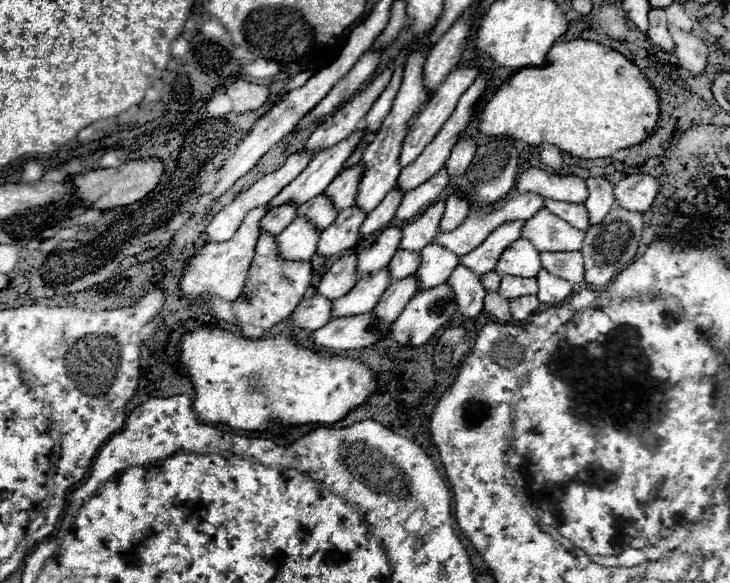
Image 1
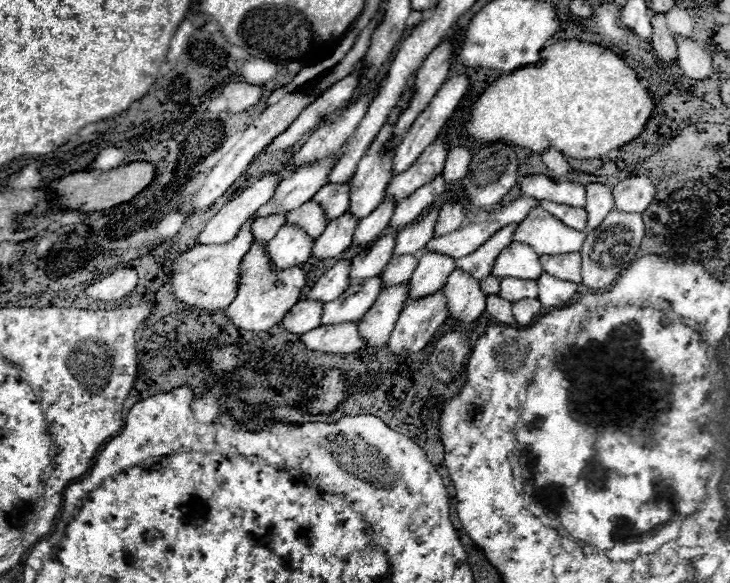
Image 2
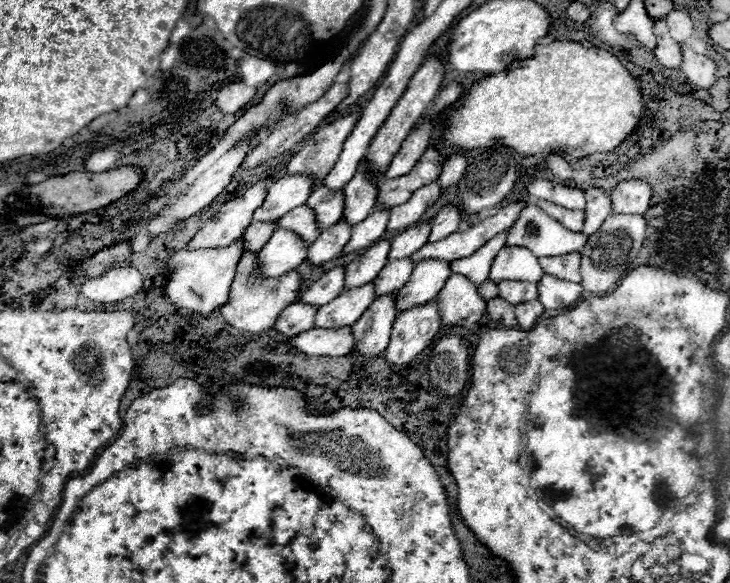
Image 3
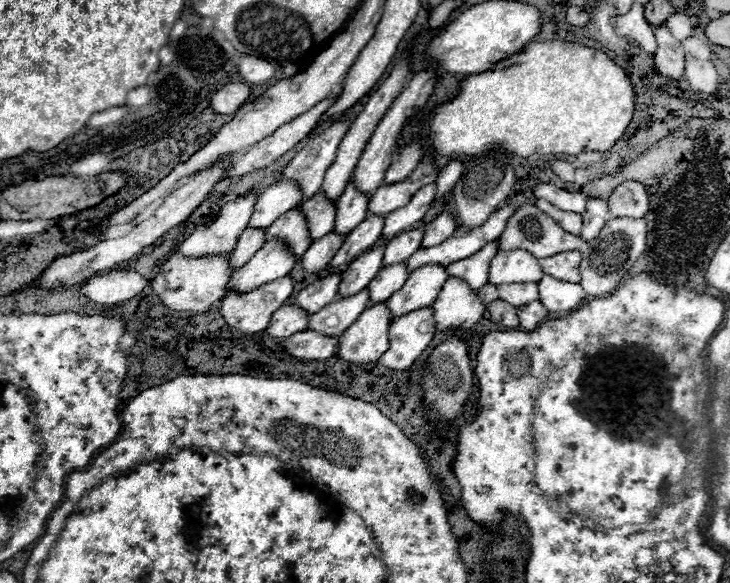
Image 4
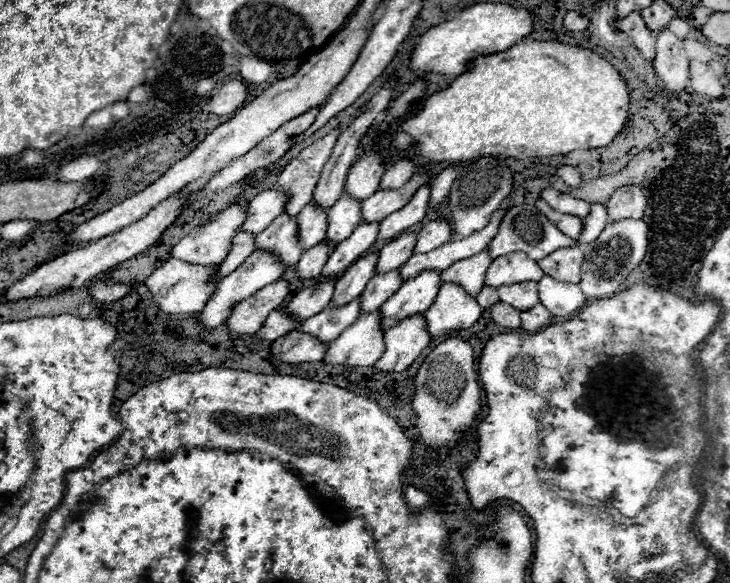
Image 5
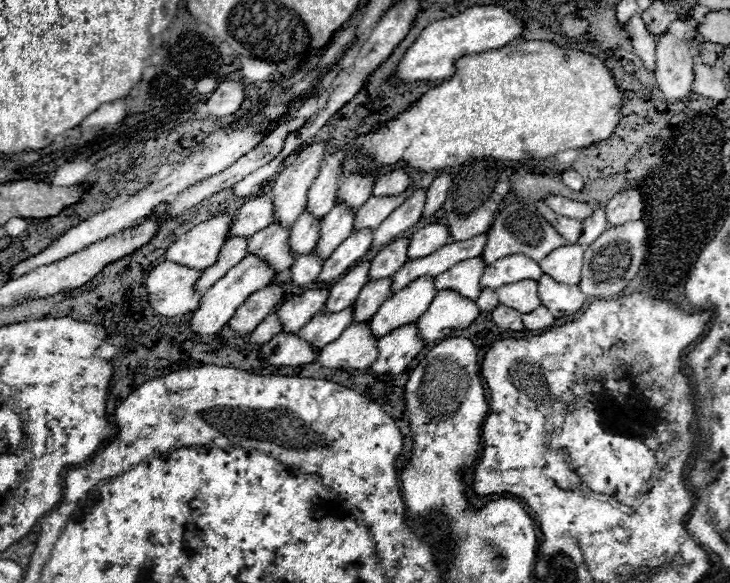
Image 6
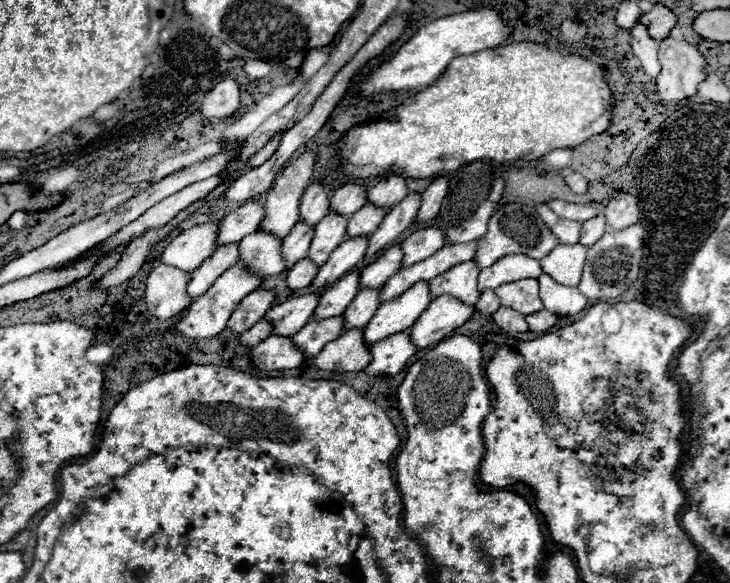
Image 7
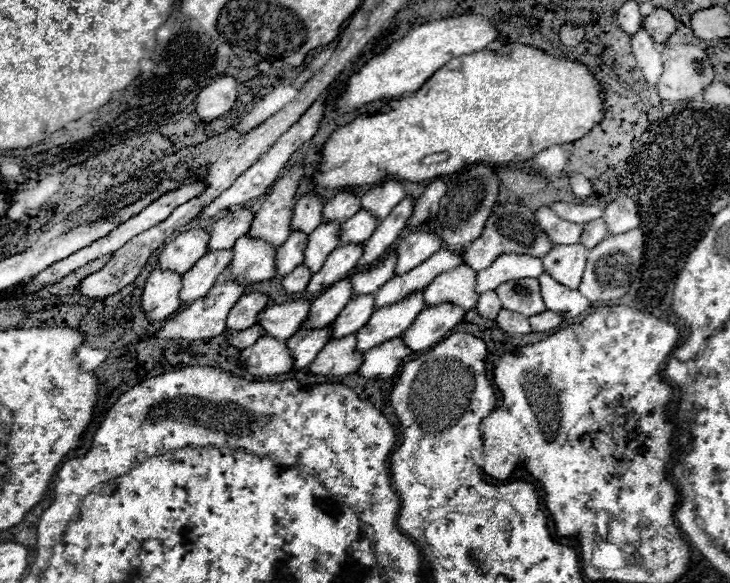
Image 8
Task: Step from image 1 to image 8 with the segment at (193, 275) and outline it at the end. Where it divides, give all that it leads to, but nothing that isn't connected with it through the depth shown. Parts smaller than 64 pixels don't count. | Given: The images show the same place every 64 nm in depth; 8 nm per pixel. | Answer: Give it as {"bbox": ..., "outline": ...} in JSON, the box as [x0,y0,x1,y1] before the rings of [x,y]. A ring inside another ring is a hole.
{"bbox":[142,270,182,320],"outline":[[[152,270],[142,292],[142,308],[146,316],[152,320],[166,320],[176,314],[182,306],[180,288],[182,276],[178,276],[178,272]]]}

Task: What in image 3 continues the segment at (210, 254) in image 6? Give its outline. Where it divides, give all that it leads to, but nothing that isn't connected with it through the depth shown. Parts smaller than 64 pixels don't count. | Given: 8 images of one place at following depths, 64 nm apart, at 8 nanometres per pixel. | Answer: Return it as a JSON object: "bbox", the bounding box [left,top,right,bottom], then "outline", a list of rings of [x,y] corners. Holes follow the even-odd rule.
{"bbox":[188,180,268,250],"outline":[[[260,180],[252,188],[248,188],[240,198],[226,202],[220,212],[212,220],[208,220],[204,228],[198,230],[198,234],[188,244],[188,250],[230,246],[250,226],[252,214],[266,200],[266,194],[268,188]]]}

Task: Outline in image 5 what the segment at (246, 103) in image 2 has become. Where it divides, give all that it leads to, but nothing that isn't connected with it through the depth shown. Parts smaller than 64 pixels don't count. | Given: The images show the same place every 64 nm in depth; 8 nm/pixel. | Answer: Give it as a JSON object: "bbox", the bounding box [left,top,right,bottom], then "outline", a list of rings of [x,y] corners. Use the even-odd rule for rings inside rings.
{"bbox":[208,80,248,116],"outline":[[[230,80],[210,98],[208,108],[210,108],[210,112],[214,112],[218,116],[234,114],[244,104],[246,94],[248,94],[248,88],[242,82]]]}

